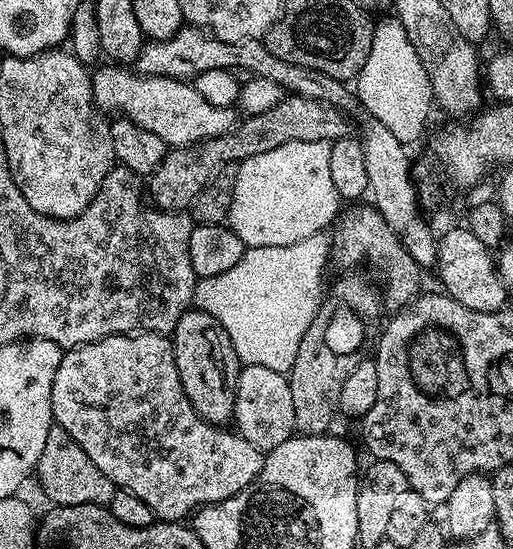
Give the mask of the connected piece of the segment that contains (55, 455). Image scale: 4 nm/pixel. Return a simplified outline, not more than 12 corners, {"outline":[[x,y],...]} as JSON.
{"outline":[[55,424],[36,465],[49,503],[107,506],[118,489]]}

